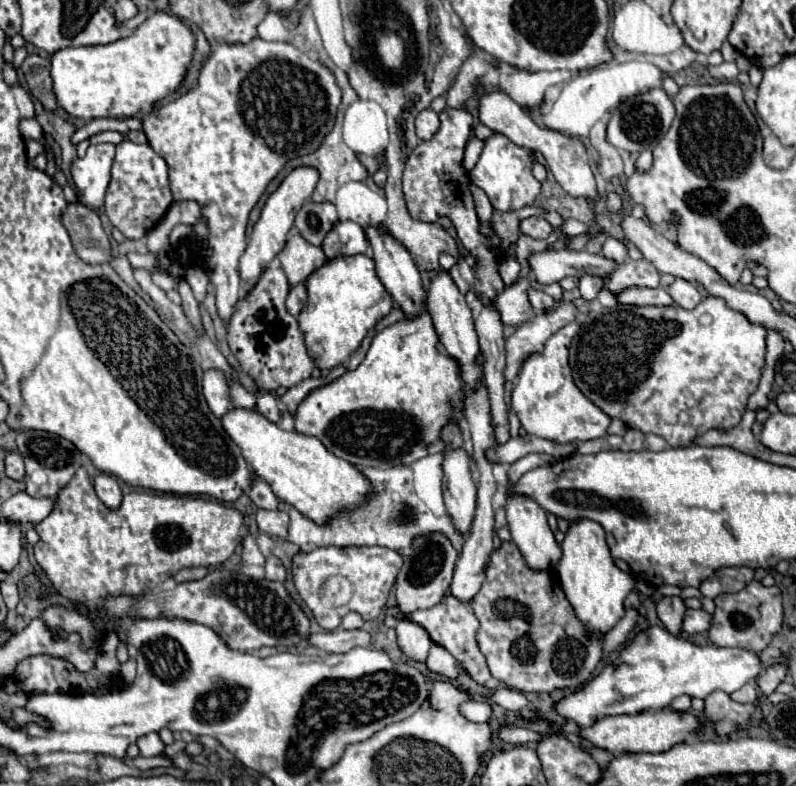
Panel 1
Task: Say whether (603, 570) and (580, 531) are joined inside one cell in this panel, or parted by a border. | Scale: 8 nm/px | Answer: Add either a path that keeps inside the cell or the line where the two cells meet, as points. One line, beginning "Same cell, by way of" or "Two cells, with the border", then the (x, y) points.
Same cell, by way of (590, 565), (584, 549)

